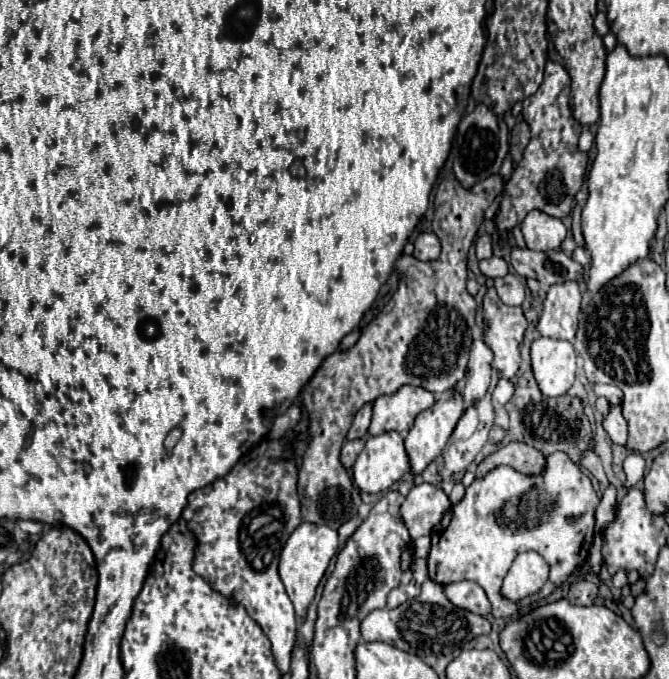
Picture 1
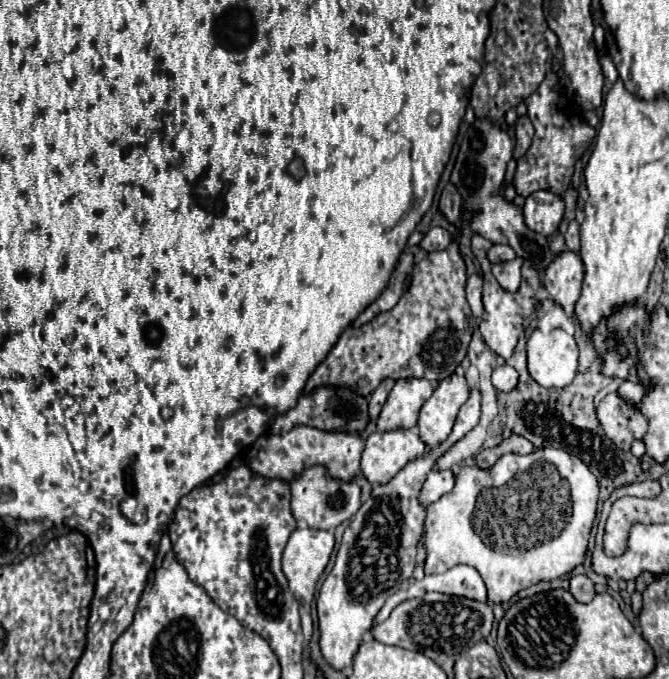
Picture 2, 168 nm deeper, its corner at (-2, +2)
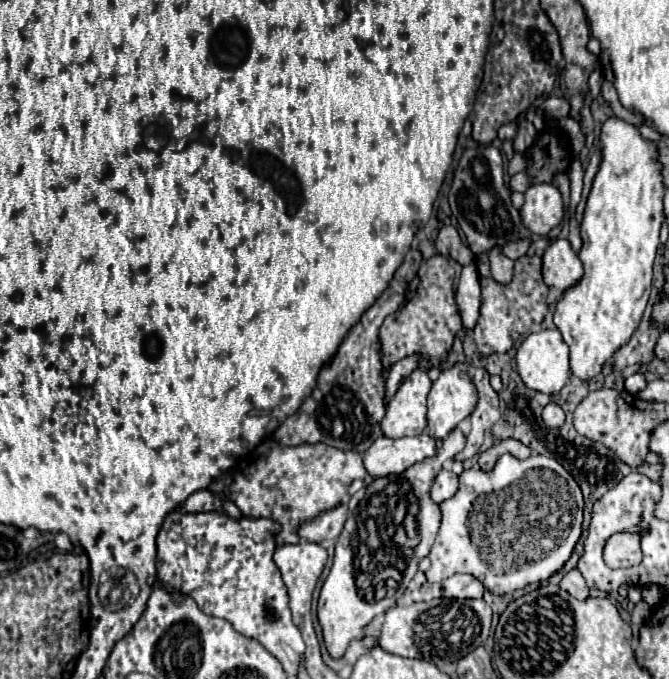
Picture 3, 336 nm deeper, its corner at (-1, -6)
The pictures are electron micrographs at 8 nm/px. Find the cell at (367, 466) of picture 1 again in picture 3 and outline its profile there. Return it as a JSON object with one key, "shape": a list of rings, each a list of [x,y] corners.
{"shape":[[[424,430],[412,438],[386,438],[380,436],[366,452],[364,466],[372,478],[402,474],[416,462],[430,458],[436,454],[436,442]]]}

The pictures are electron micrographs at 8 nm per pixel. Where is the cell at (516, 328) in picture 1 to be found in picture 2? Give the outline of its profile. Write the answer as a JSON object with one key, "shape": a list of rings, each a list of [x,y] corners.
{"shape":[[[473,236],[473,244],[471,244],[471,250],[473,254],[477,256],[479,264],[481,264],[481,270],[483,270],[483,280],[485,280],[485,290],[483,290],[483,304],[485,304],[485,312],[483,312],[483,318],[479,322],[479,332],[485,340],[485,344],[501,358],[509,358],[517,346],[517,340],[523,332],[523,320],[525,316],[531,316],[533,312],[537,312],[539,308],[539,300],[535,298],[535,292],[539,290],[541,286],[541,280],[539,280],[539,270],[533,268],[531,262],[525,262],[523,264],[523,282],[519,286],[517,292],[507,292],[499,286],[499,282],[493,278],[491,274],[491,264],[487,260],[487,250],[491,248],[493,244],[489,240],[485,240],[483,236]]]}

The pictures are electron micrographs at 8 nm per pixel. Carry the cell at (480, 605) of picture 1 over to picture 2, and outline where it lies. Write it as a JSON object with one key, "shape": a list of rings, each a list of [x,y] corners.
{"shape":[[[455,566],[443,574],[425,576],[421,580],[427,592],[443,592],[451,596],[465,596],[473,600],[487,600],[487,590],[479,572],[471,566]]]}

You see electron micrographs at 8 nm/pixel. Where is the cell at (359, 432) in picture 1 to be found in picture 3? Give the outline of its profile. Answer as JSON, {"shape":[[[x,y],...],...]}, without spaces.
{"shape":[[[408,356],[408,358],[400,360],[398,364],[394,364],[394,366],[388,370],[384,402],[388,402],[388,400],[396,394],[396,390],[400,388],[400,384],[412,374],[412,370],[416,370],[416,366],[418,366],[418,356]]]}

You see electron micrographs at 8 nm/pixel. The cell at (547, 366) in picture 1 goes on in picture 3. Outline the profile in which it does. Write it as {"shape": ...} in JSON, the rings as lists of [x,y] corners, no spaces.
{"shape":[[[556,328],[528,334],[528,338],[518,346],[516,364],[518,364],[518,374],[524,380],[524,384],[530,390],[536,390],[536,392],[542,392],[542,394],[560,392],[570,380],[568,348],[566,348],[566,342],[562,340],[562,334]]]}

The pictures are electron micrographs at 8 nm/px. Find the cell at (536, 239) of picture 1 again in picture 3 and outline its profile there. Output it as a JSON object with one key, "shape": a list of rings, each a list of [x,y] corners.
{"shape":[[[534,184],[526,190],[524,198],[526,202],[520,210],[524,226],[532,234],[548,236],[564,218],[564,204],[558,188],[554,184]]]}

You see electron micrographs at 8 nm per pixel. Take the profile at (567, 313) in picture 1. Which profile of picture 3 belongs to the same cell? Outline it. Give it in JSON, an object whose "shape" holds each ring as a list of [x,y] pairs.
{"shape":[[[554,240],[544,256],[542,256],[542,274],[550,288],[558,288],[560,292],[566,292],[578,284],[578,280],[584,276],[584,268],[580,258],[572,252],[568,240]]]}

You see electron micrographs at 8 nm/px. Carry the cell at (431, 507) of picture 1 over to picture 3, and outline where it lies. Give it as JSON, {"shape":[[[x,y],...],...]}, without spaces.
{"shape":[[[442,470],[442,472],[436,476],[436,480],[434,480],[432,488],[430,488],[430,498],[432,498],[436,504],[440,504],[440,502],[452,498],[454,492],[456,492],[456,488],[458,488],[458,476],[452,474],[450,470]]]}

